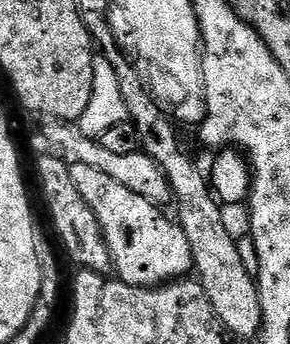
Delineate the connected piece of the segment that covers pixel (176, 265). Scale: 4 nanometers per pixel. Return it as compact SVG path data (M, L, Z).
M72 163L71 170L78 193L87 201L104 235L115 278L135 287L158 287L187 276L193 270L186 233L176 221L168 220L157 204L146 201L146 197L138 193L130 193L126 185L118 185L114 177L106 177L106 173L90 169L90 165Z

